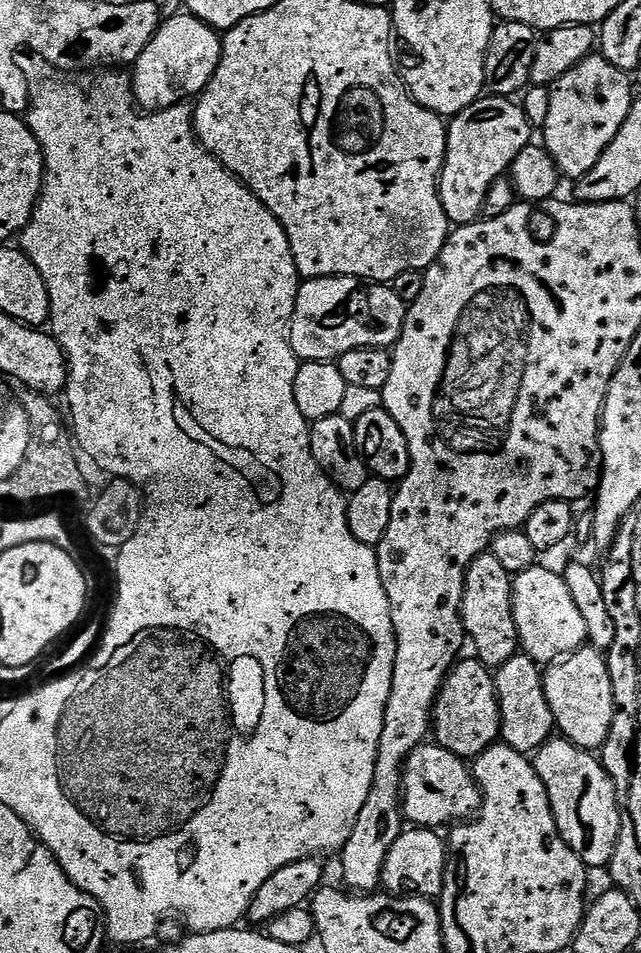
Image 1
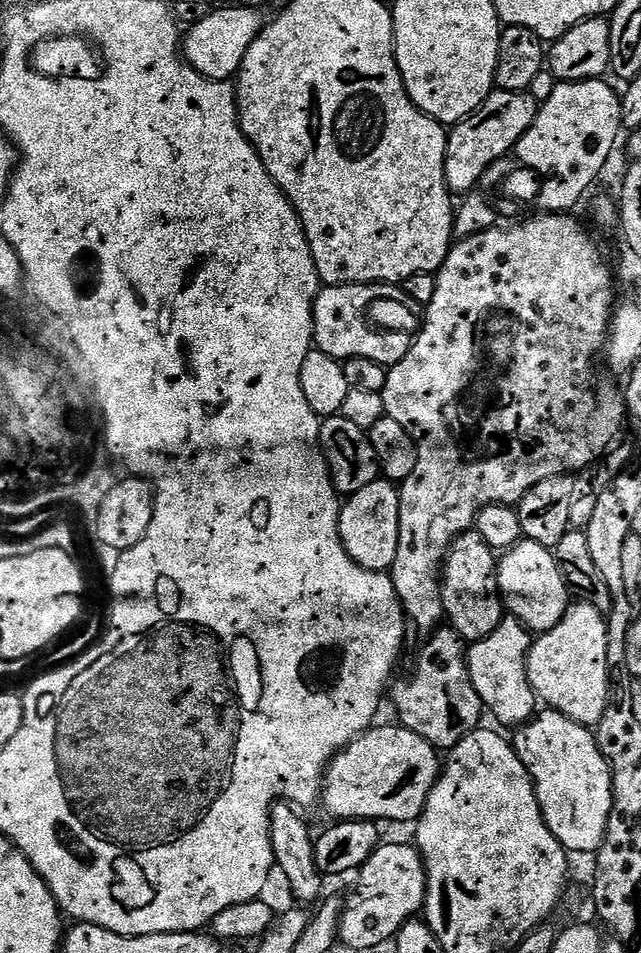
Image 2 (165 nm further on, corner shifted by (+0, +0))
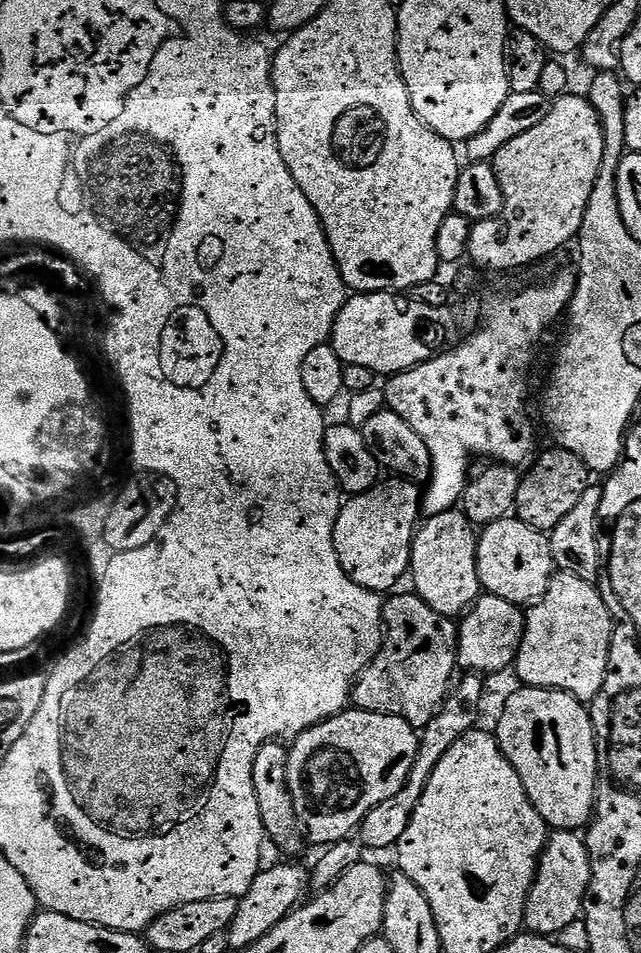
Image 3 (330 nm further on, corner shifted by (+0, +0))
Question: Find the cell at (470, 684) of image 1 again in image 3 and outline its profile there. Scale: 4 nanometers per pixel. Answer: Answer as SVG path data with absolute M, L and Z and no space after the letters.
M408 592L384 600L384 645L356 681L351 703L364 712L401 716L422 730L440 713L454 687L458 628L449 617L430 610L420 596Z

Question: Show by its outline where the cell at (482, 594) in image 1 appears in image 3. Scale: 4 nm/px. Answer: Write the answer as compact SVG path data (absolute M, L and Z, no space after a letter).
M463 510L429 516L417 527L412 538L410 581L415 595L420 596L430 610L449 618L460 618L482 595L478 574L479 545L477 525L471 524Z

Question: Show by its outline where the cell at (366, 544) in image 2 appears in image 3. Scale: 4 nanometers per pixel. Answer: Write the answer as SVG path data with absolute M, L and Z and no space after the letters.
M386 480L377 482L368 492L345 499L334 522L334 550L338 550L342 570L358 586L381 594L391 593L392 587L409 575L412 538L422 516L421 489L408 480Z

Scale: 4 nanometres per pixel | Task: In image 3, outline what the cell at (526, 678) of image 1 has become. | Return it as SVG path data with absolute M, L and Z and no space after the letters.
M482 594L464 613L456 633L456 658L461 669L472 674L504 672L516 663L516 652L524 637L525 613L521 605L506 602L506 598Z

